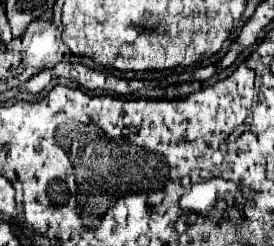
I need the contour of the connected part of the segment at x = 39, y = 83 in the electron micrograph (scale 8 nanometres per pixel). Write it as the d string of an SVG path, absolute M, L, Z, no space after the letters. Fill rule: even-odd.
M41 70L41 72L35 74L29 82L25 82L23 88L25 88L27 92L31 92L31 94L39 94L39 92L43 92L43 88L49 84L49 80L51 80L51 70Z

